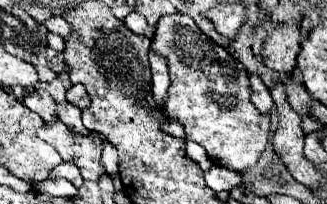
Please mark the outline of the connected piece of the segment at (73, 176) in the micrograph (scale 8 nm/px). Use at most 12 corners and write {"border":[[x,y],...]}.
{"border":[[71,162],[53,168],[49,178],[65,178],[77,188],[83,184],[79,168]]}

